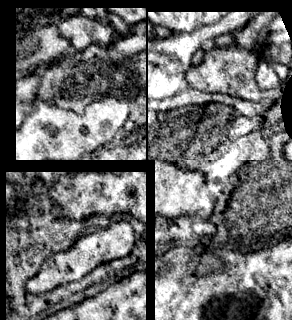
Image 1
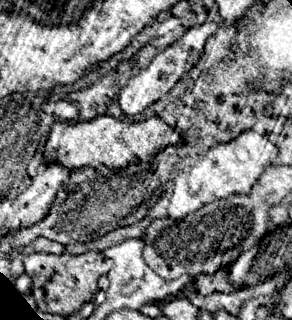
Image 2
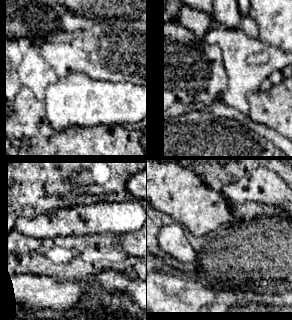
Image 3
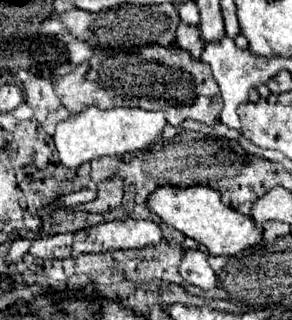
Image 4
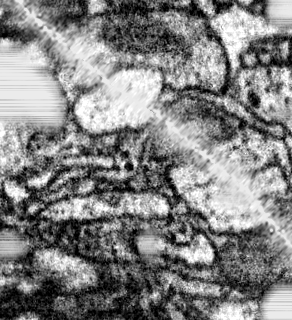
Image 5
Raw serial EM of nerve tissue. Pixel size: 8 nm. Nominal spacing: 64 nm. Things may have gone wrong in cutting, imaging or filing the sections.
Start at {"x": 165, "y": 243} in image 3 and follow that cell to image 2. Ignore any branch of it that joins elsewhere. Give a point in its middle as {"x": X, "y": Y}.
{"x": 66, "y": 109}

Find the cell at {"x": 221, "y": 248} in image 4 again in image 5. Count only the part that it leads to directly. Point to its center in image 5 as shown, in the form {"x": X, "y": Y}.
{"x": 216, "y": 188}

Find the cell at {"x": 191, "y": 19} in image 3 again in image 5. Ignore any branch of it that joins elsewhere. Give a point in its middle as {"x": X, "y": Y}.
{"x": 205, "y": 5}

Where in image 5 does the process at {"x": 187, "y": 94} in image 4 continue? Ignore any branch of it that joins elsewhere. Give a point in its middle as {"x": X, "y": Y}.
{"x": 180, "y": 43}

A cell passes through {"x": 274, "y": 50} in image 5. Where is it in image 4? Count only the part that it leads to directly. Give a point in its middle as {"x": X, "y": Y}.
{"x": 284, "y": 81}

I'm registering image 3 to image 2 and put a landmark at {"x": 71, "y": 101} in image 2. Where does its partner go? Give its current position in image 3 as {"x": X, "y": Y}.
{"x": 170, "y": 244}

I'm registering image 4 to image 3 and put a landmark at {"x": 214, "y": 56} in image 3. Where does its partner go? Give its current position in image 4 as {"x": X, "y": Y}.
{"x": 206, "y": 74}

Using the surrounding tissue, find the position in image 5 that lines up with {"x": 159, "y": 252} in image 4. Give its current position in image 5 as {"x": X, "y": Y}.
{"x": 166, "y": 227}

